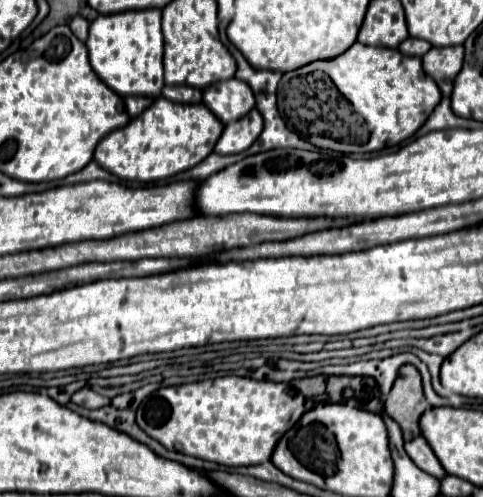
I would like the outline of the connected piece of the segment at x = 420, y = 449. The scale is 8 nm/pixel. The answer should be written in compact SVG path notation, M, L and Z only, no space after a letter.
M416 437L414 441L406 443L404 449L406 449L406 453L410 455L410 459L412 459L422 471L426 471L426 473L430 473L430 475L434 475L434 477L438 477L438 479L444 479L444 477L446 477L446 471L442 469L438 457L434 457L434 451L432 451L432 447L428 445L428 441L426 441L424 437Z

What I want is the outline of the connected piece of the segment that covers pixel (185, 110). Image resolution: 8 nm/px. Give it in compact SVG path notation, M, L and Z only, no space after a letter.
M160 97L126 127L108 133L96 147L94 161L120 179L152 183L198 165L214 151L222 131L222 121L212 117L206 105L180 105Z

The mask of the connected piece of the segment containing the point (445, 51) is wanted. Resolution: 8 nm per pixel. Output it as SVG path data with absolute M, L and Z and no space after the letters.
M462 45L442 47L442 49L432 47L422 57L422 67L436 81L436 85L442 91L442 97L450 97L454 77L462 69L462 59L464 59L464 47Z

